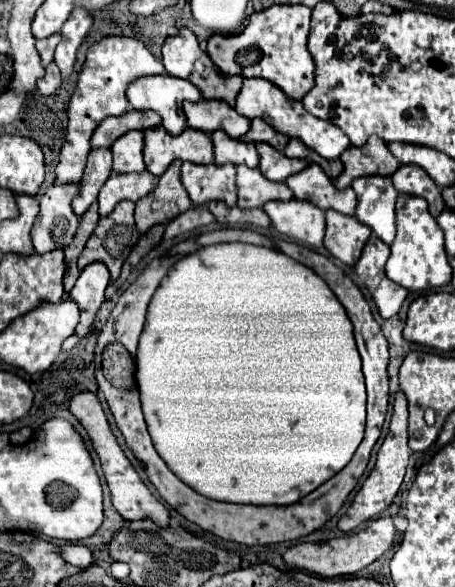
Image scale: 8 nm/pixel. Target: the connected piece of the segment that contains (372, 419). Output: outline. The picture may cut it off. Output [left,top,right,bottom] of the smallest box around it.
[279,243,389,471]

